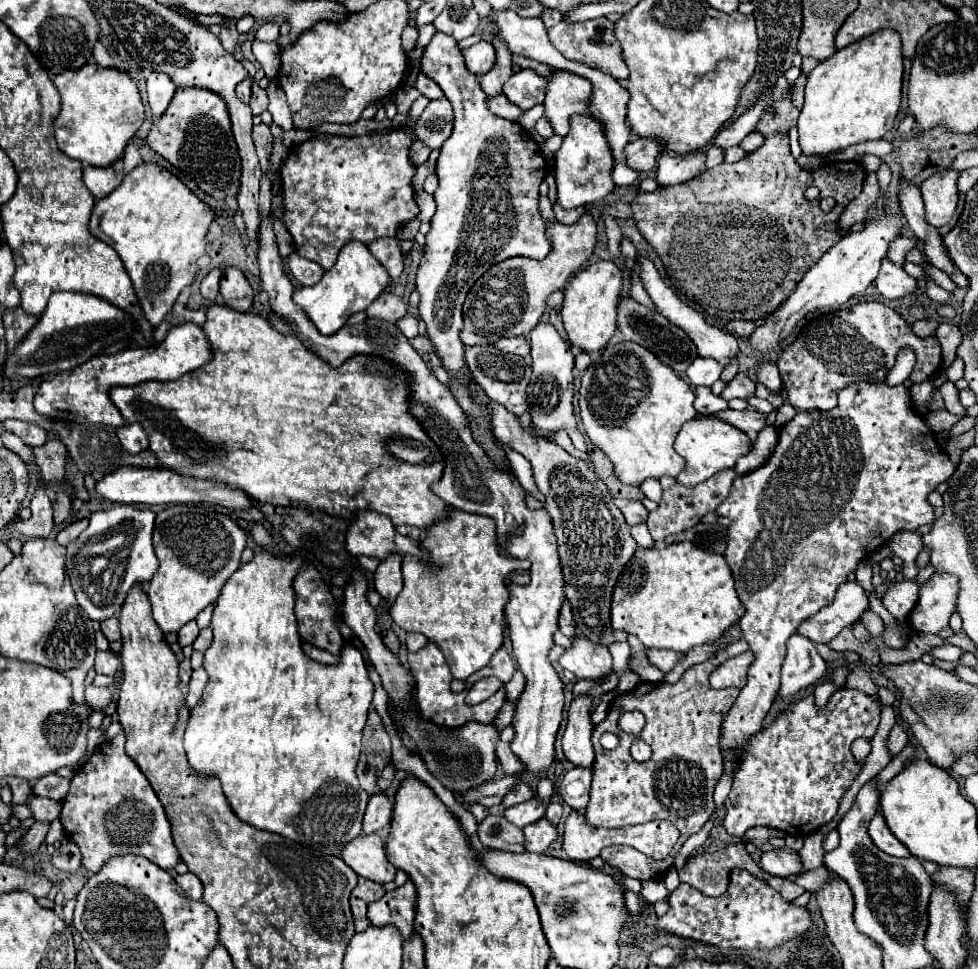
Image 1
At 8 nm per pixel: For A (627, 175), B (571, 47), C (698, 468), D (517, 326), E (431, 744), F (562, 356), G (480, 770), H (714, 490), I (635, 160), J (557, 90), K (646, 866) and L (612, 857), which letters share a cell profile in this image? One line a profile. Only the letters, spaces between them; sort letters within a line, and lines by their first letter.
A
B
C
D
E G
F
H
I
J
K L

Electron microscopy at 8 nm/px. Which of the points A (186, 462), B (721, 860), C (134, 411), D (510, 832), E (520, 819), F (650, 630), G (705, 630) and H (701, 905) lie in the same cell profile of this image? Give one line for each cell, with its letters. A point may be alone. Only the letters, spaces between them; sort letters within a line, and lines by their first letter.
A C
B
D
E
F G
H

